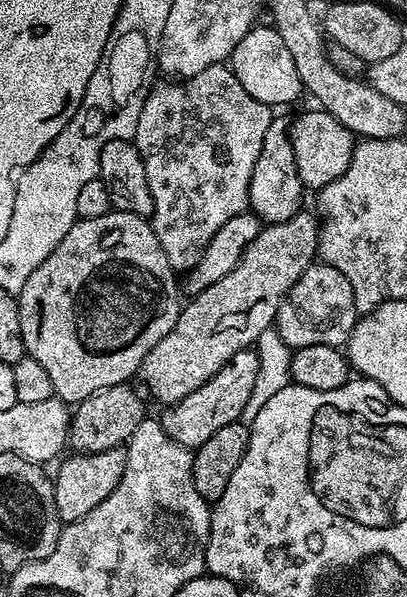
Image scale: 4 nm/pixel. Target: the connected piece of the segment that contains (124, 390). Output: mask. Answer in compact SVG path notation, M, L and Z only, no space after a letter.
M132 384L103 387L103 391L95 391L95 395L87 395L87 399L76 402L69 419L68 448L73 453L98 453L108 449L120 449L131 439L135 427L146 420L146 398L132 389Z

